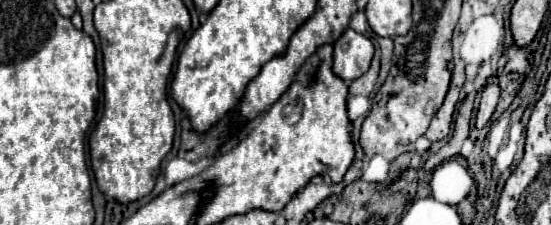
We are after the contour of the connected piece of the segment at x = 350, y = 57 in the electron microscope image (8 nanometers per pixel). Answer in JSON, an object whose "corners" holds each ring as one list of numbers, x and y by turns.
{"corners":[[346,29,344,35,334,43,334,73,344,81,354,81,364,75,370,67,374,45,368,37]]}

